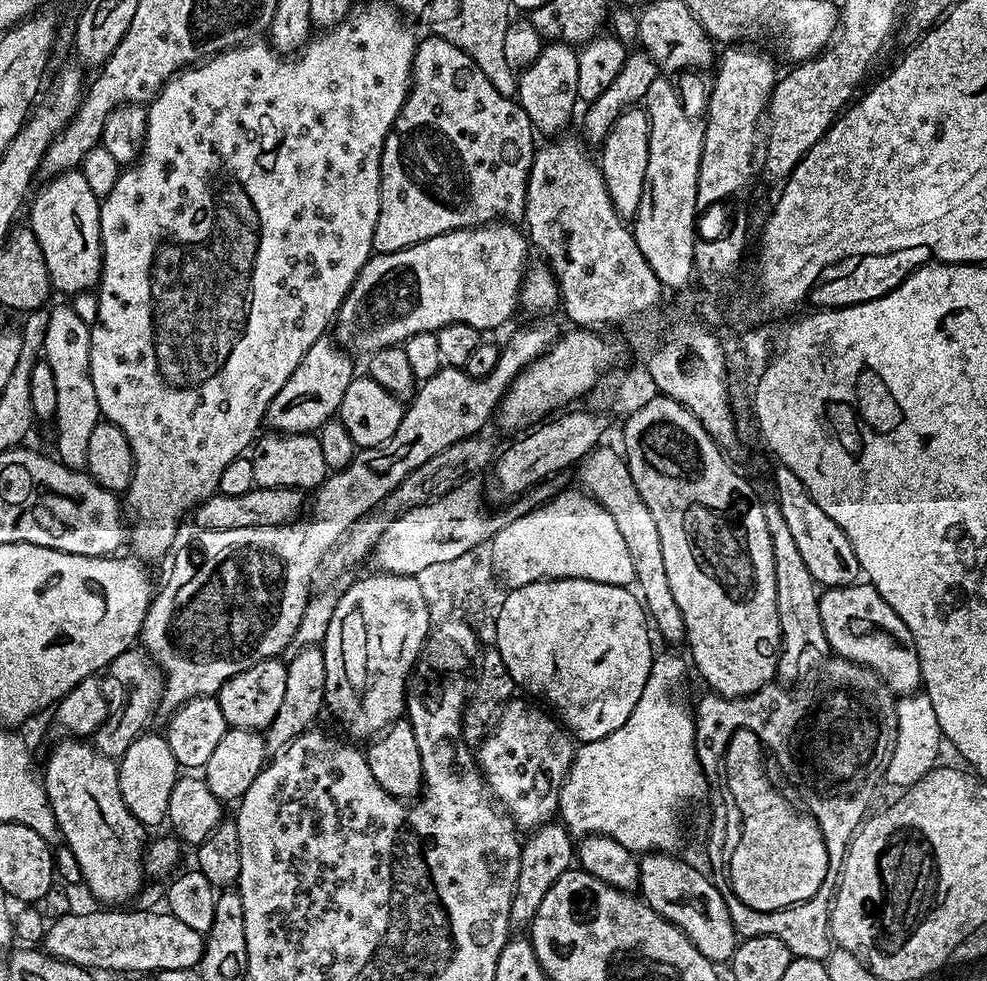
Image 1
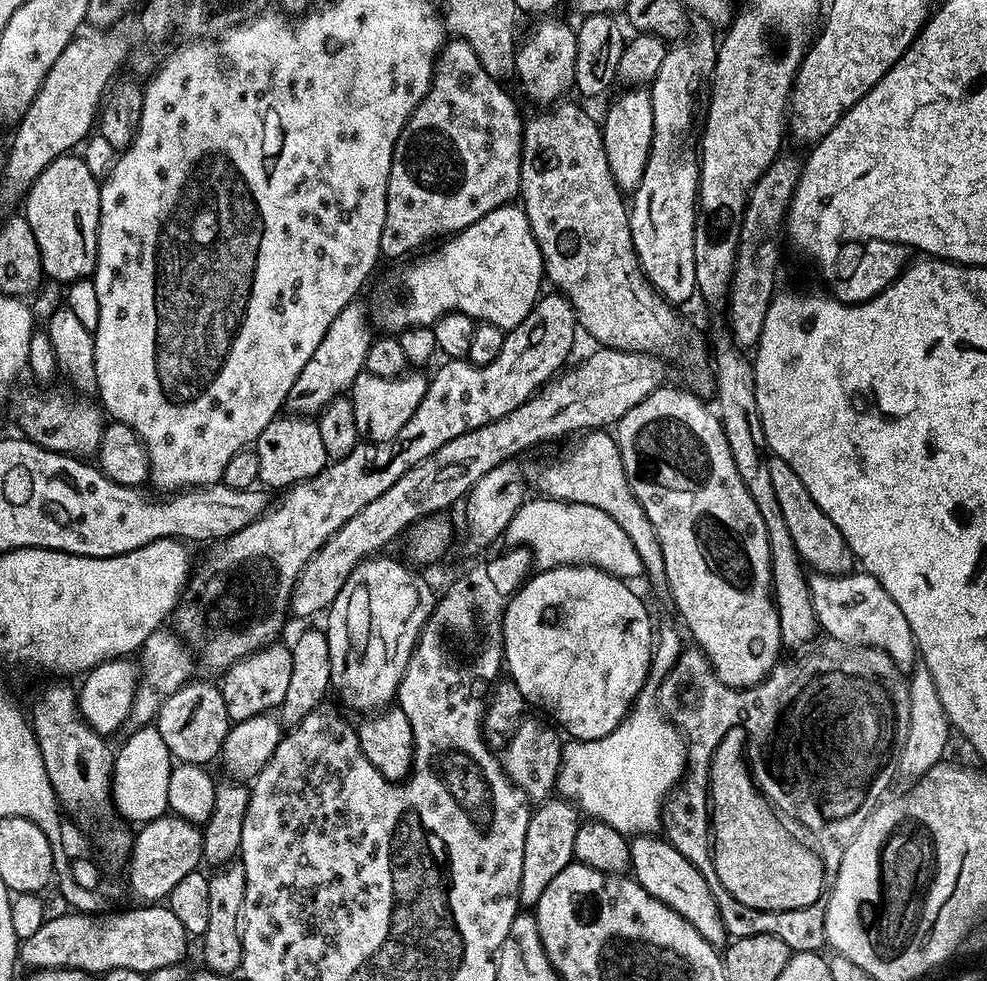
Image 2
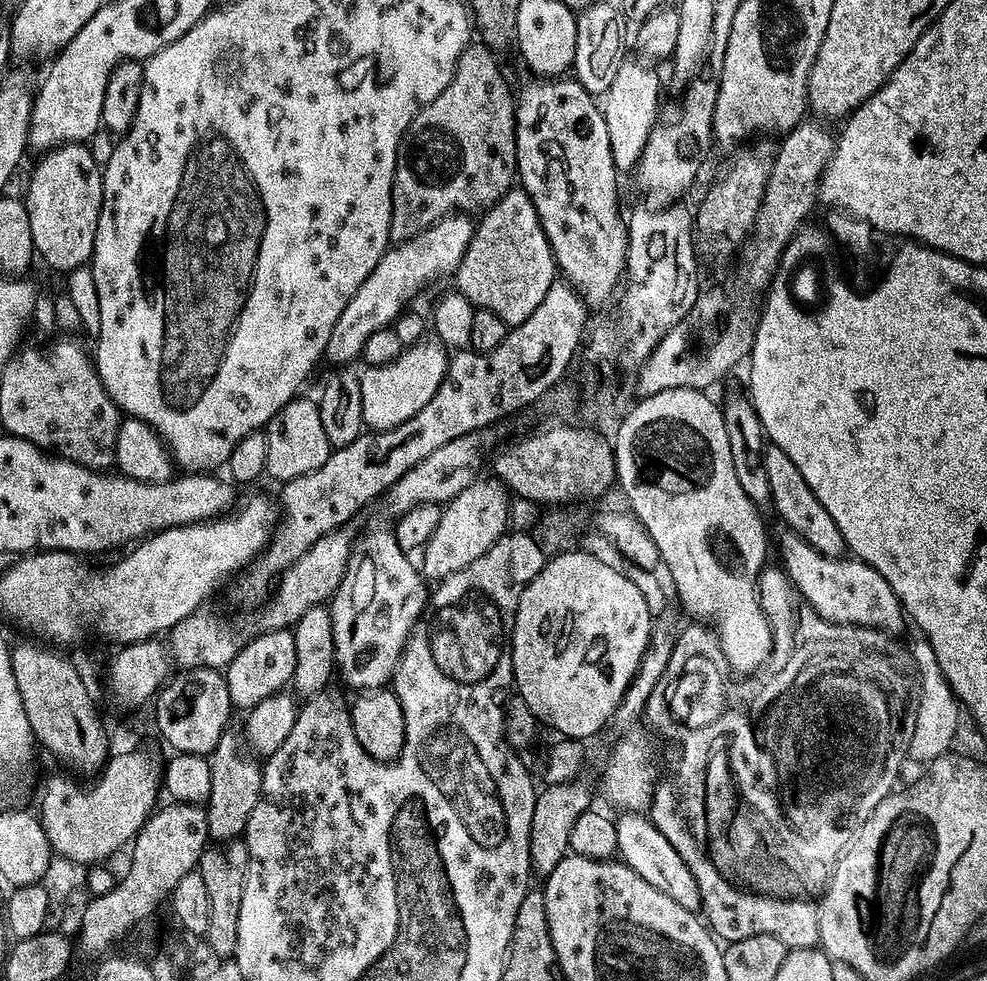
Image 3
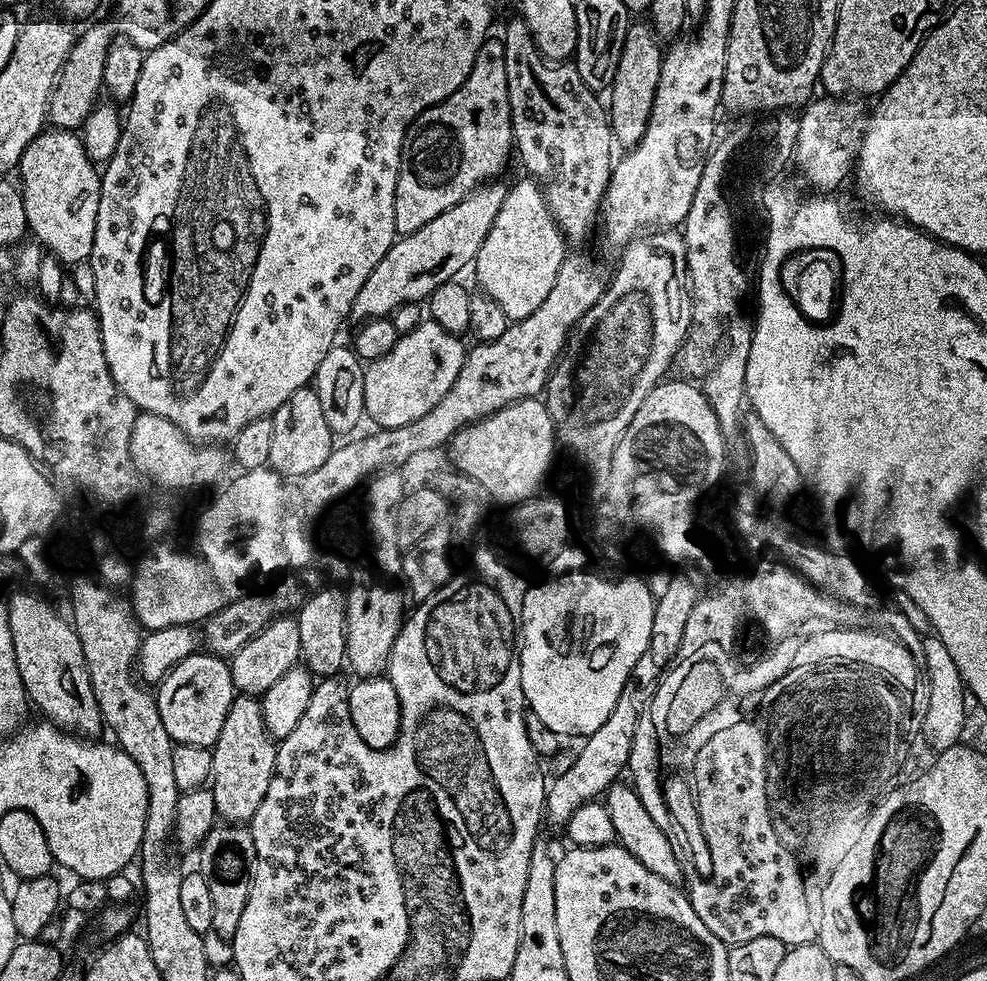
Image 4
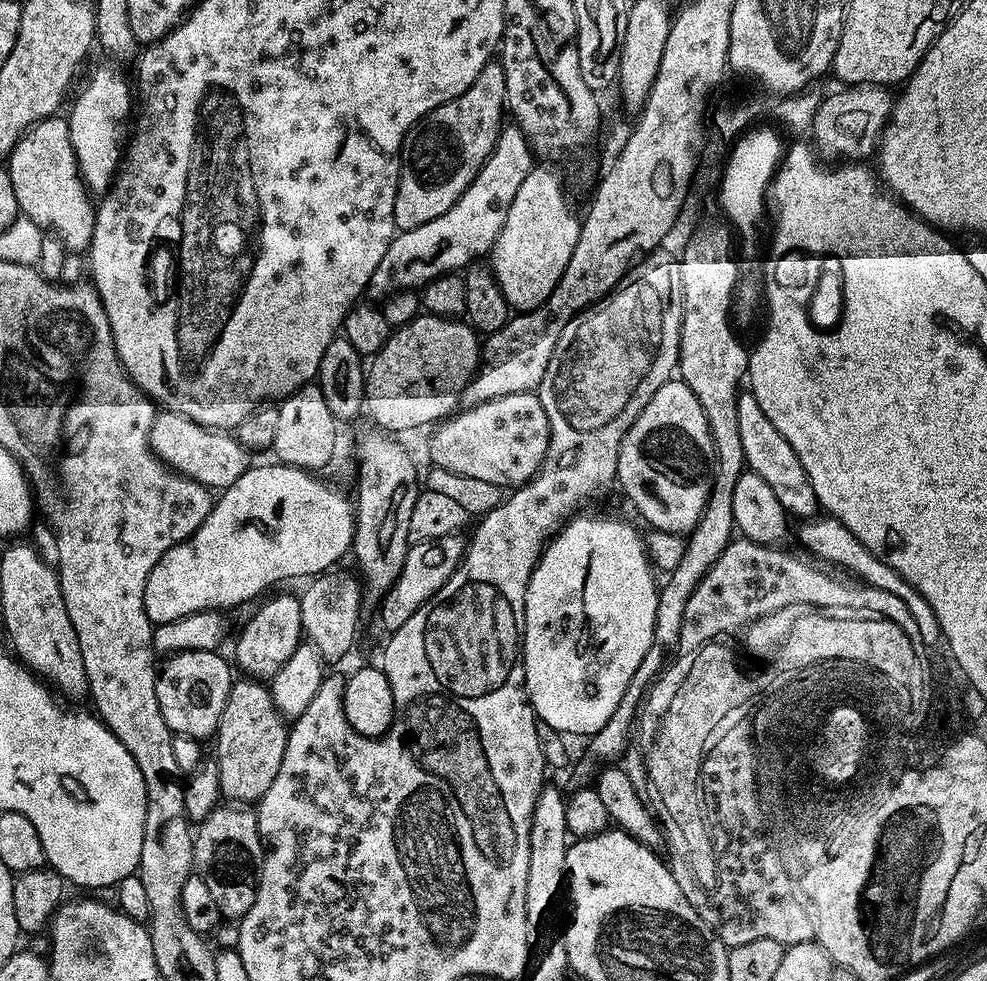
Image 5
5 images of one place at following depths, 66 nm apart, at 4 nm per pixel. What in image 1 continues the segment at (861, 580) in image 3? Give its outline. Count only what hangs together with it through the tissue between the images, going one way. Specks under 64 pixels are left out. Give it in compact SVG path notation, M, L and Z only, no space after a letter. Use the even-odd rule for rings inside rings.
M857 582L841 588L824 588L820 593L820 613L822 614L822 630L826 630L828 644L837 657L852 660L876 672L882 683L897 697L913 695L921 687L920 659L915 647L906 642L902 635L908 630L906 622L902 622L902 618L894 614L894 606L890 606L890 602L886 602L886 598L878 594L873 584Z

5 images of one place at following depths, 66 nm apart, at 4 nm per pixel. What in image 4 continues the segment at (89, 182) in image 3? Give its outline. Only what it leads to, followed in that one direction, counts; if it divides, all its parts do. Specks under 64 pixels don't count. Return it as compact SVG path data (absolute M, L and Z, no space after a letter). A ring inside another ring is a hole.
M62 128L40 132L22 154L19 176L29 233L64 266L89 259L98 218L101 173L84 149L83 139L75 131Z

